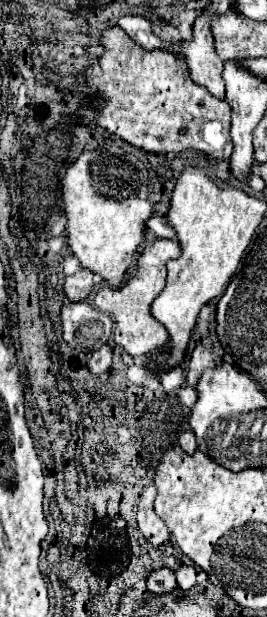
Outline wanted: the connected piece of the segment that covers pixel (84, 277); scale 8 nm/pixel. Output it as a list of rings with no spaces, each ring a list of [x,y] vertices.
[[[78,270],[76,274],[64,278],[64,296],[70,302],[86,300],[92,286],[94,286],[94,274],[88,270]]]

